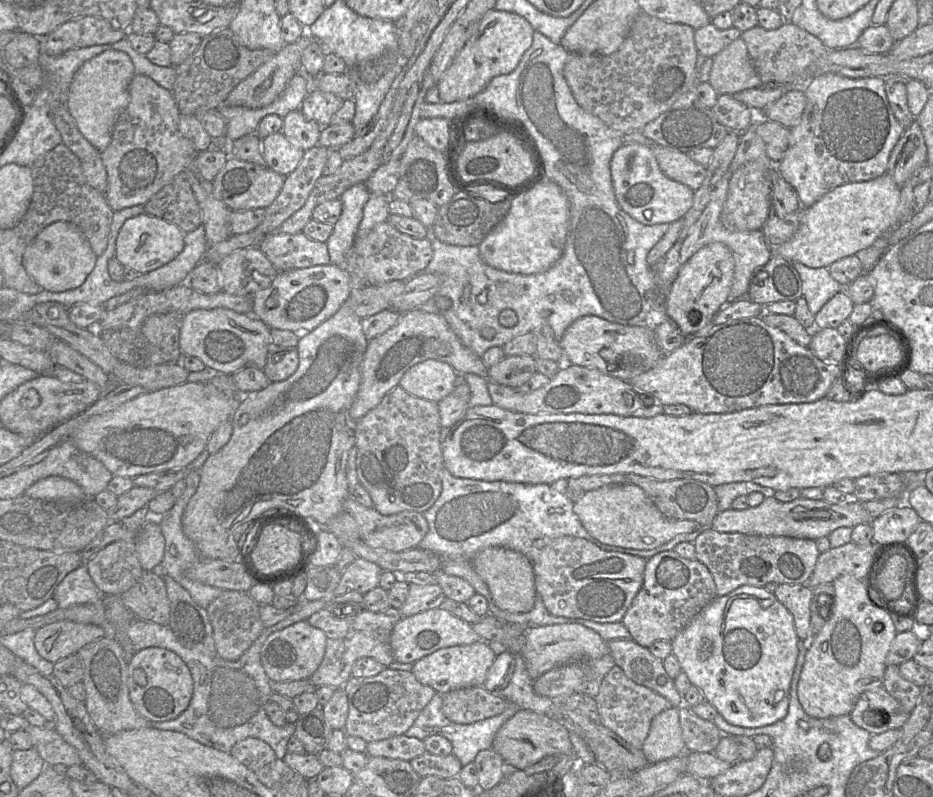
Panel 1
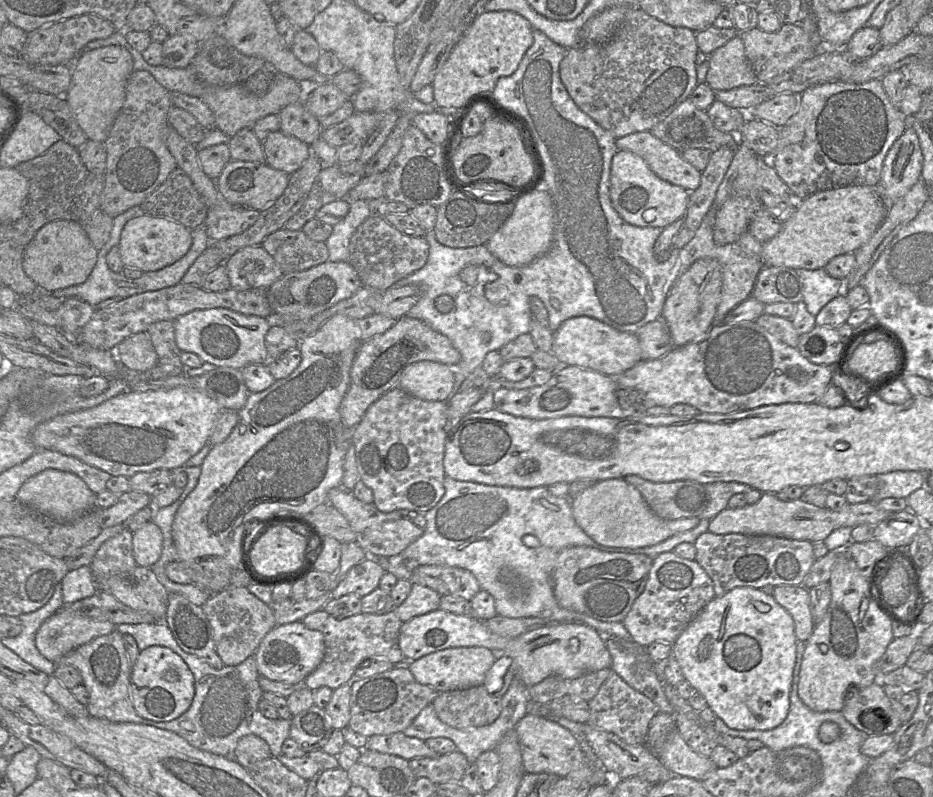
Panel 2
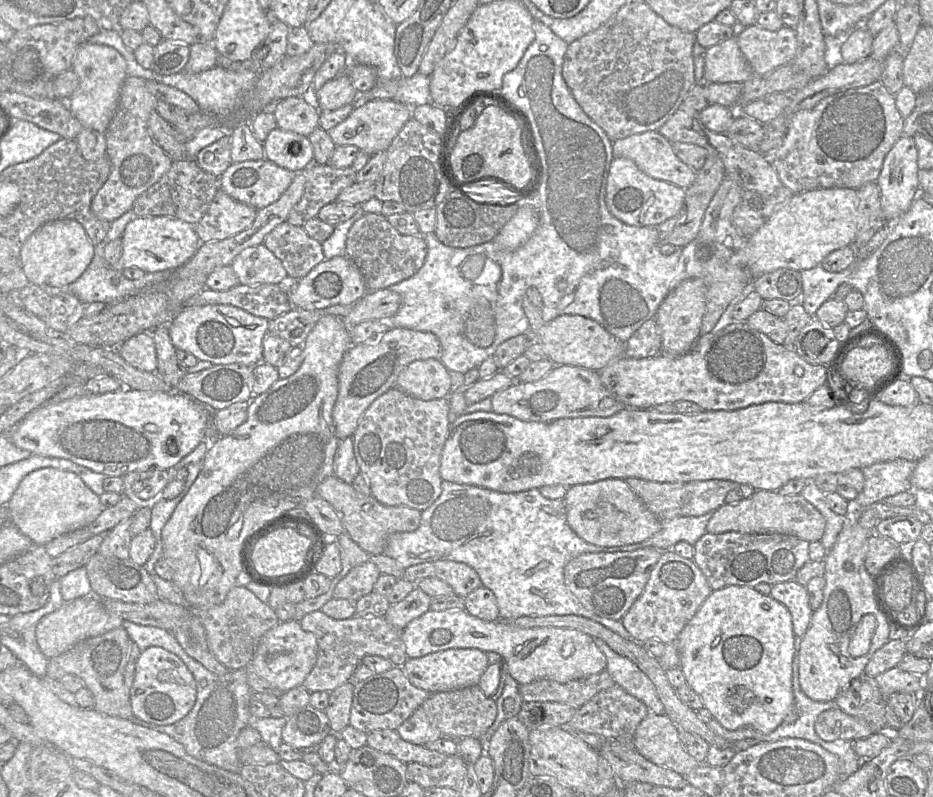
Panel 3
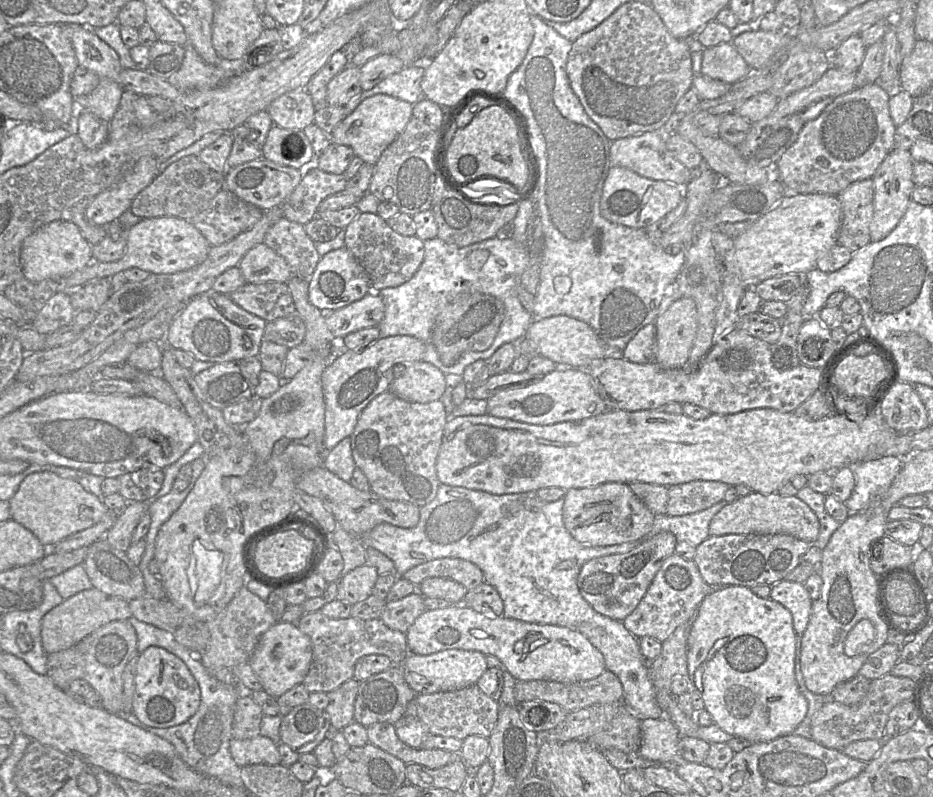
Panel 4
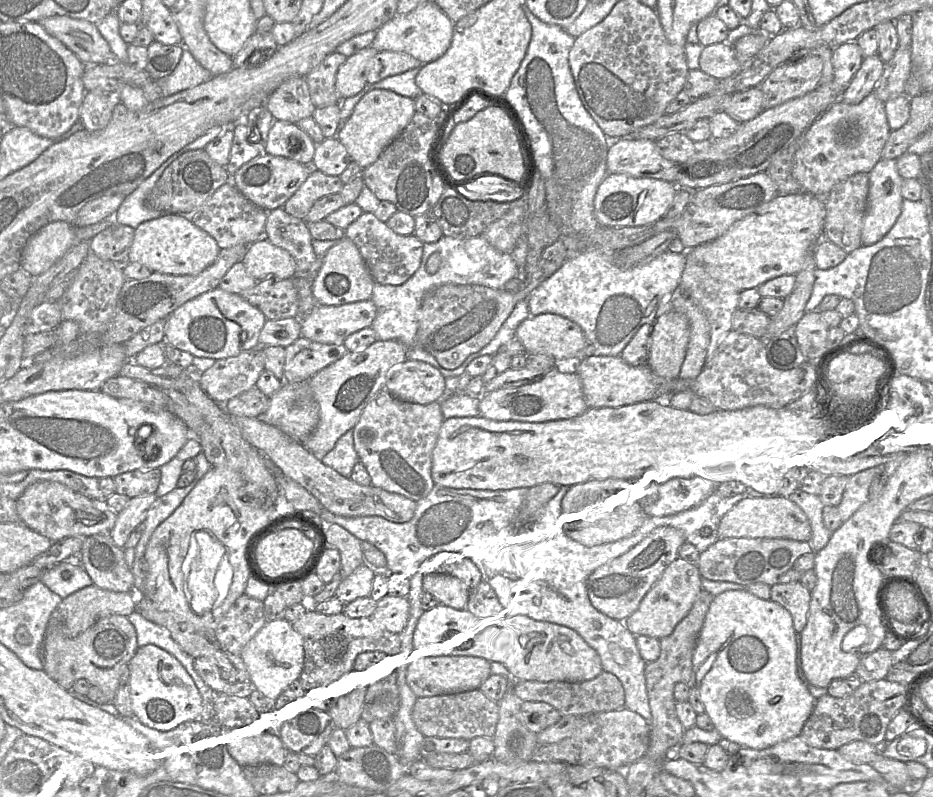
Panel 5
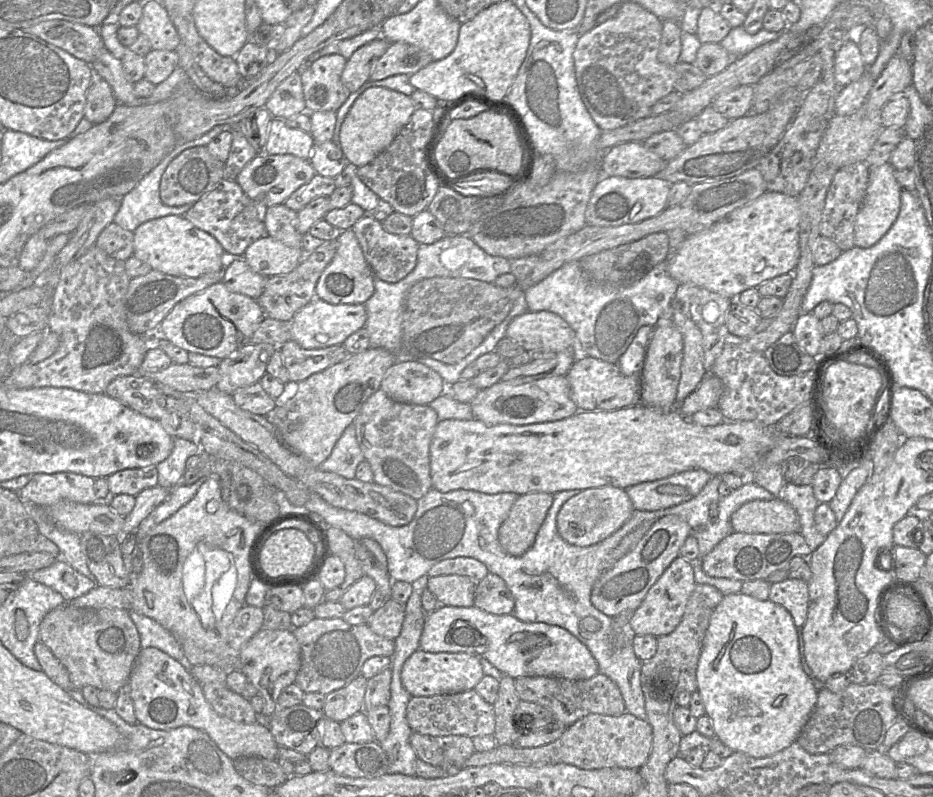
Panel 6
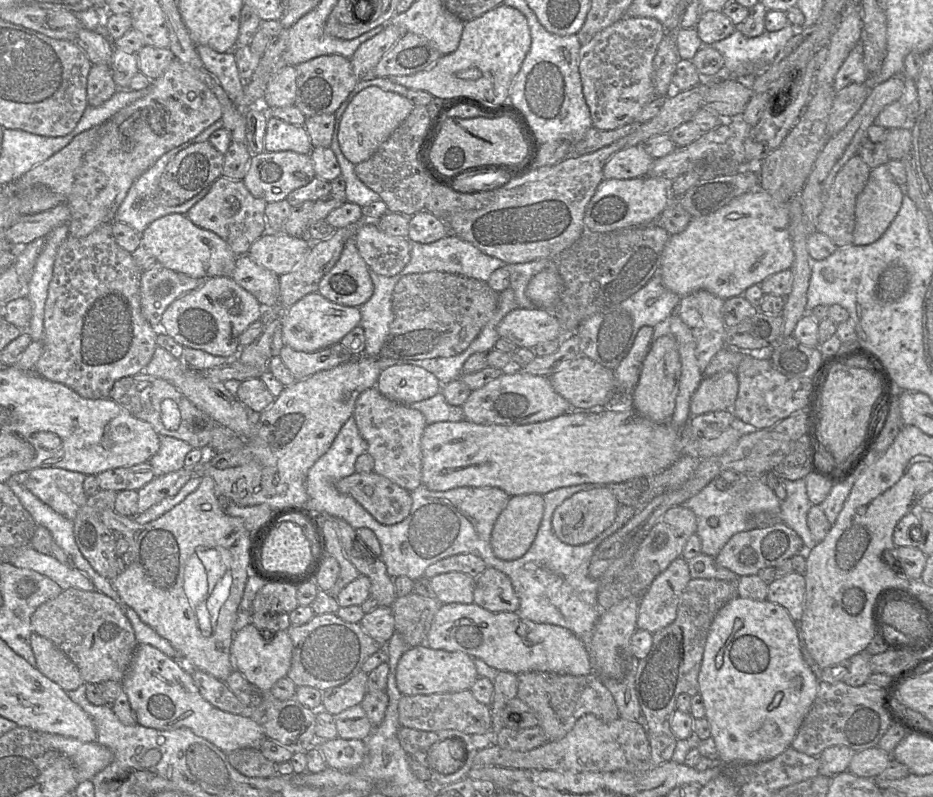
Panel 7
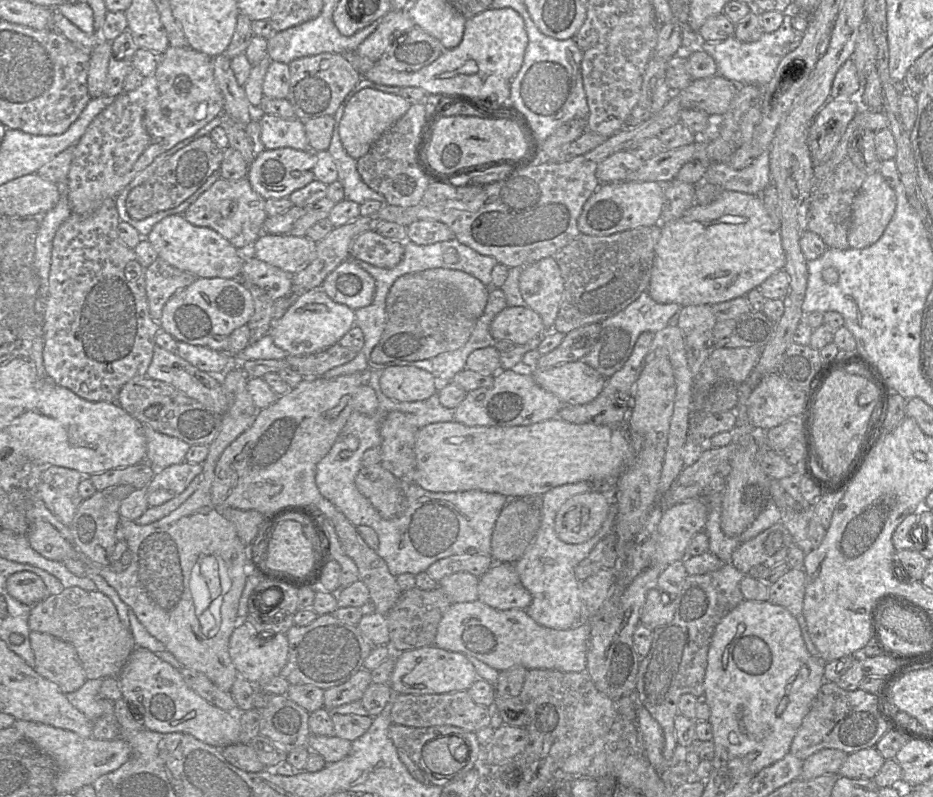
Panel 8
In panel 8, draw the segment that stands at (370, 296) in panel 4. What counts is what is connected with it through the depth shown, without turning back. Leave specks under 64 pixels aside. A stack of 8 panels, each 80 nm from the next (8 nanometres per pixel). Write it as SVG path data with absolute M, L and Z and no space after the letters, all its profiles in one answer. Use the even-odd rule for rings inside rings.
M322 288L301 293L278 320L272 322L269 334L274 344L288 355L305 356L331 347L355 325L355 310L334 302Z

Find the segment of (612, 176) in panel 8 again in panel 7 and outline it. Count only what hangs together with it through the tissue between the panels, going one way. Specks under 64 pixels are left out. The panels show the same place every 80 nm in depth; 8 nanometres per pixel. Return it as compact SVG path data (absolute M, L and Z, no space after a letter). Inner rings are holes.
M640 146L617 151L603 166L604 179L631 179L648 176L653 158Z

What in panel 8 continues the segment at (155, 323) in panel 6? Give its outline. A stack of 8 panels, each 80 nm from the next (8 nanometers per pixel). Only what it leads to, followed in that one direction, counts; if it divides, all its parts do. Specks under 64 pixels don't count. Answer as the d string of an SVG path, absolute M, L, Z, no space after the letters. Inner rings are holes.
M158 257L146 269L145 282L151 318L159 322L167 301L179 290L188 287L197 279L191 273L181 271Z

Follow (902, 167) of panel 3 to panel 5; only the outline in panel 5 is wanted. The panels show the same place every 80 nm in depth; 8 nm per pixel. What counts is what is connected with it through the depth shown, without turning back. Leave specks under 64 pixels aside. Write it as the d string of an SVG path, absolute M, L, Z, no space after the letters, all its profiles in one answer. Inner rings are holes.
M881 159L869 173L869 192L866 214L861 232L862 245L872 245L880 241L895 225L902 211L901 194L903 178L898 172L896 159Z

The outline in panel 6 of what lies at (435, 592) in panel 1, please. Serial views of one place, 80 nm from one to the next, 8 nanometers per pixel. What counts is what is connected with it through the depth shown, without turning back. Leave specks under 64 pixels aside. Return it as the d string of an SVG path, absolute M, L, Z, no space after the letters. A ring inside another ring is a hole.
M387 598L386 602L373 612L368 626L377 635L394 640L400 634L404 617L405 604Z

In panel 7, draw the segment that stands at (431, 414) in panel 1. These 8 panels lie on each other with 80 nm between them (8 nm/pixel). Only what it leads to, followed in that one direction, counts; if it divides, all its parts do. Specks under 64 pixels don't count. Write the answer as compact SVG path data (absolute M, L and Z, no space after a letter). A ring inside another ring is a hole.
M372 387L356 399L353 417L359 433L368 444L367 452L374 459L375 473L386 477L408 492L422 485L421 438L427 424L420 411L390 400L376 387Z

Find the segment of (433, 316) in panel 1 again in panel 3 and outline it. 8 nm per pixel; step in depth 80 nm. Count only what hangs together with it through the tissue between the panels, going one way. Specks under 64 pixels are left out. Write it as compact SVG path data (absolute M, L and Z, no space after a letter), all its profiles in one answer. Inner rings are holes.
M390 327L379 337L352 345L344 354L338 371L338 395L332 411L335 435L339 440L352 437L368 406L380 395L396 387L399 373L416 360L438 359L441 343L431 332Z

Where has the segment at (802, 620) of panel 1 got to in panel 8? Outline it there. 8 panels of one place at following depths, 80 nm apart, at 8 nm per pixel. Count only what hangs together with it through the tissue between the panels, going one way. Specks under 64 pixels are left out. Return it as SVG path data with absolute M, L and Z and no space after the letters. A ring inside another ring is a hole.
M791 568L769 586L769 602L785 607L794 617L802 613L805 595L804 570Z

